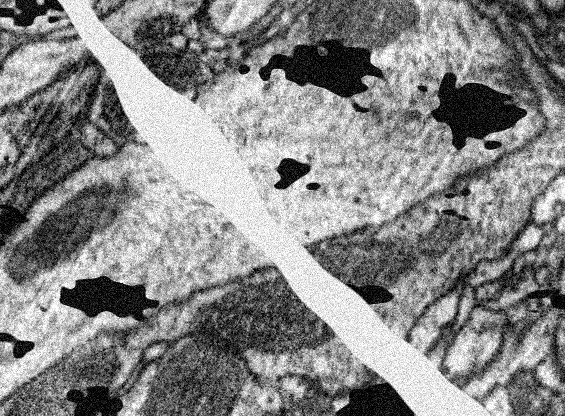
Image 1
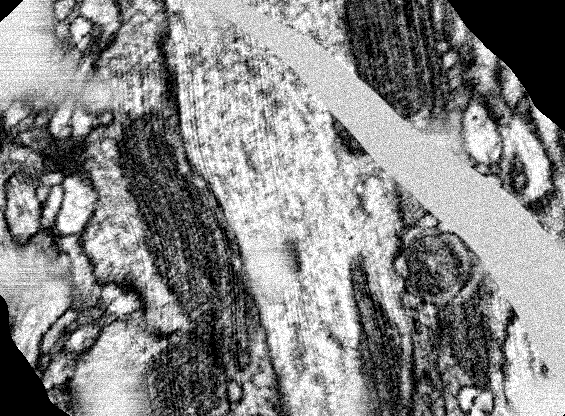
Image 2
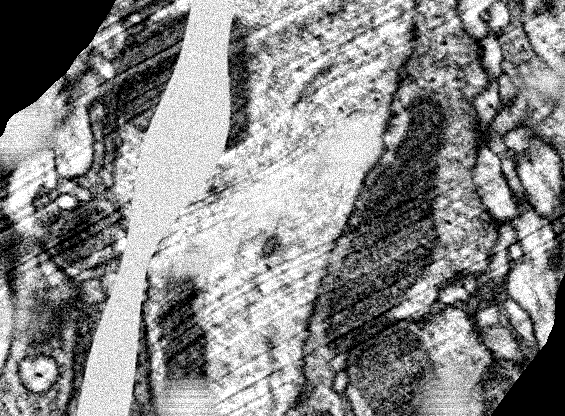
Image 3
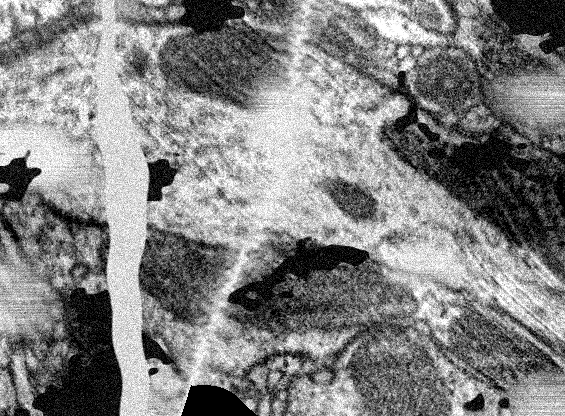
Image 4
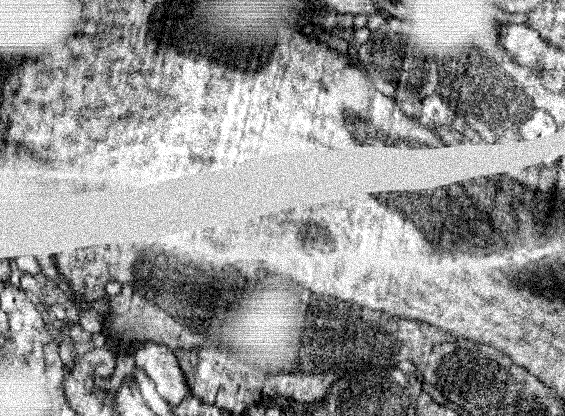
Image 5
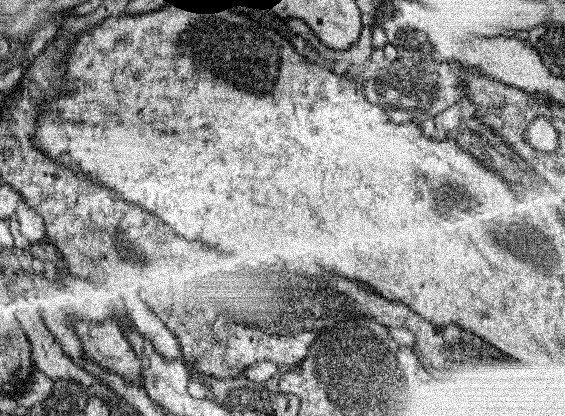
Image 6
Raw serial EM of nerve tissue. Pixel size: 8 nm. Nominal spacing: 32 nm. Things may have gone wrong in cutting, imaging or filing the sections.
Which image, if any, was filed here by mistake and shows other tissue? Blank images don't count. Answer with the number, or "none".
none

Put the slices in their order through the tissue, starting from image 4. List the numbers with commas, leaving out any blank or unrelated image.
4, 5, 2, 3, 1, 6

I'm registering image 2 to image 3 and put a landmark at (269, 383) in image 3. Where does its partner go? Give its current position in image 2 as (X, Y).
(304, 390)

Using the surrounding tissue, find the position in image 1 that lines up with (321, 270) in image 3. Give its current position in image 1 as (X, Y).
(244, 272)

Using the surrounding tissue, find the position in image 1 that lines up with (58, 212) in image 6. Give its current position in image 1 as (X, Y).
(515, 195)

